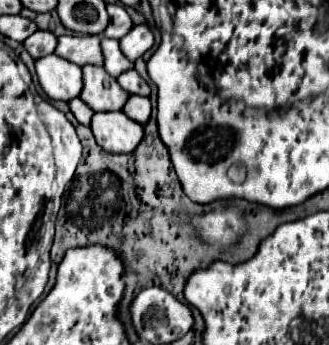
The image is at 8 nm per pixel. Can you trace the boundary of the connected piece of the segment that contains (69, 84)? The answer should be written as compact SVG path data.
M55 53L39 57L35 61L35 71L49 99L69 101L81 93L81 67Z

